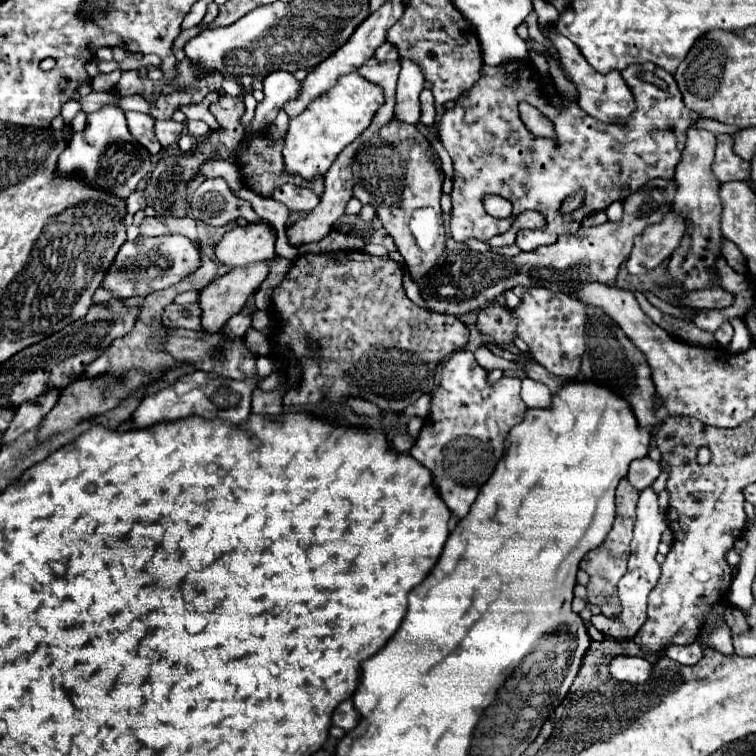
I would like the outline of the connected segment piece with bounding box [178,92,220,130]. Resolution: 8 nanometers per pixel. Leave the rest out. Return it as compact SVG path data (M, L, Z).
M211 92L202 102L198 104L182 104L182 106L178 106L178 110L184 112L184 116L186 116L188 120L204 120L204 122L214 130L214 128L218 128L218 122L216 122L216 118L210 114L209 105L213 102L217 102L219 97L219 92Z

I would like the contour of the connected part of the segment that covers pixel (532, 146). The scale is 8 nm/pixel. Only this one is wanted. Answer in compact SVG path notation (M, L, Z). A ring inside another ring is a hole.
M510 62L506 66L484 66L480 80L458 100L458 104L452 110L446 110L438 136L448 150L452 162L454 162L454 178L452 178L452 216L450 216L450 234L456 242L466 242L470 238L488 242L496 234L504 234L510 230L512 222L516 220L518 214L526 210L536 210L544 214L546 226L536 228L536 230L520 230L518 232L518 246L520 250L536 250L540 246L548 246L556 242L556 236L560 234L578 234L580 222L598 212L606 210L612 202L624 200L630 196L634 190L642 188L648 180L654 178L664 178L670 180L674 178L674 168L680 162L680 154L684 150L686 142L686 130L700 118L696 112L688 110L682 102L680 90L672 78L672 74L666 74L666 70L658 70L654 64L633 64L622 72L622 78L630 86L634 98L636 98L636 110L632 118L626 124L604 124L598 122L596 118L588 116L578 104L566 104L564 110L556 110L546 94L544 94L544 84L540 78L528 68L524 62ZM640 72L650 72L656 76L656 82L644 82L640 80ZM528 102L536 106L546 118L554 122L556 128L556 142L548 138L537 137L520 120L518 114L518 104ZM584 190L586 198L580 210L572 214L558 214L560 204L574 192ZM486 194L498 194L506 200L512 202L514 210L510 218L498 220L486 214L484 210L484 196Z

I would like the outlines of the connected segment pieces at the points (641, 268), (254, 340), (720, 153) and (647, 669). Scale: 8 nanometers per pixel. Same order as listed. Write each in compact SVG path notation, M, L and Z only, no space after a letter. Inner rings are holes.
M670 212L660 224L646 228L634 240L634 250L626 262L628 274L640 276L660 266L664 260L670 258L680 238L682 238L682 222L678 222L678 218L674 218L674 212Z
M248 328L248 330L246 330L246 334L244 334L244 344L246 344L246 348L254 348L254 352L256 352L258 356L264 356L264 354L270 352L270 346L268 346L268 342L266 342L266 334L260 332L260 330L256 330L256 328Z
M720 134L716 146L716 160L714 160L714 174L720 184L730 180L746 180L750 178L750 162L738 158L732 152L732 136Z
M616 656L610 662L610 674L620 682L644 684L652 676L652 664L642 656Z

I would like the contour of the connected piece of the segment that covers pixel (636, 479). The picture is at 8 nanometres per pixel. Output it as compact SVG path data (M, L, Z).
M648 456L644 458L636 458L630 464L630 472L628 472L628 480L636 490L644 490L646 486L650 486L660 474L660 464L650 460Z

